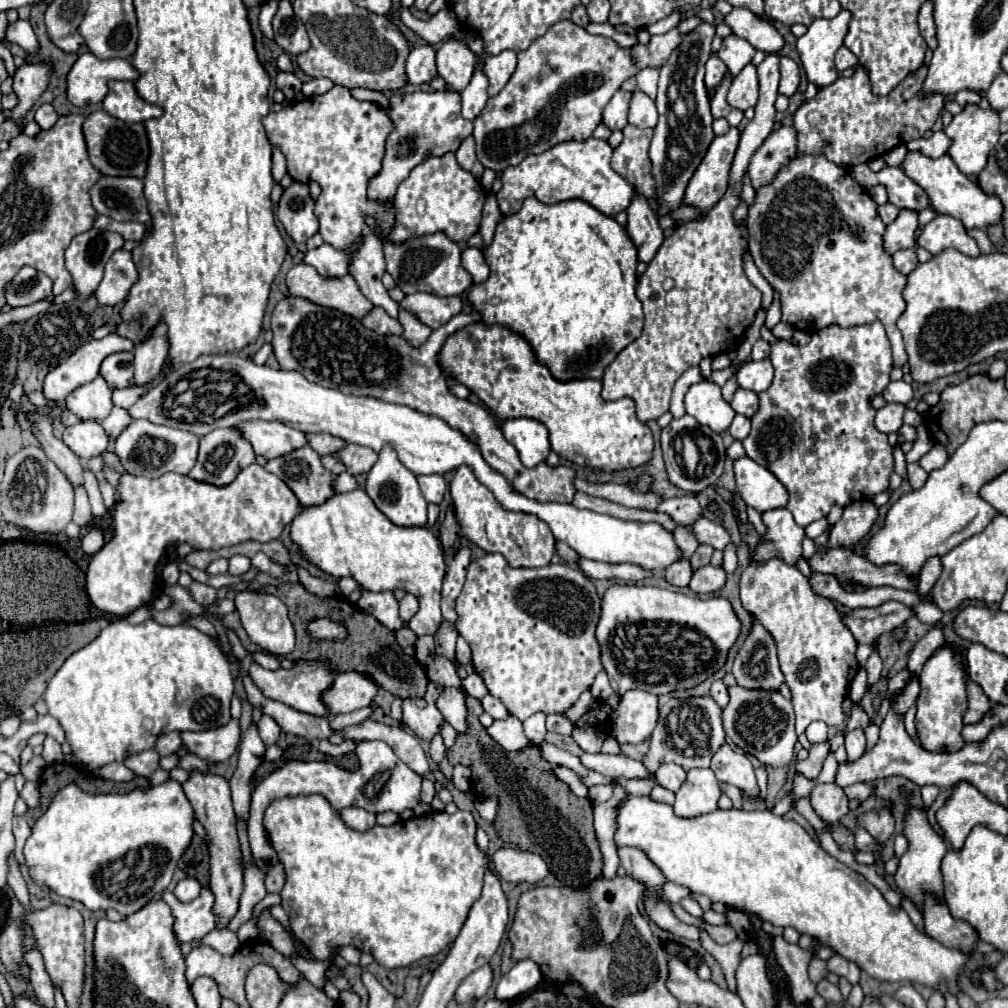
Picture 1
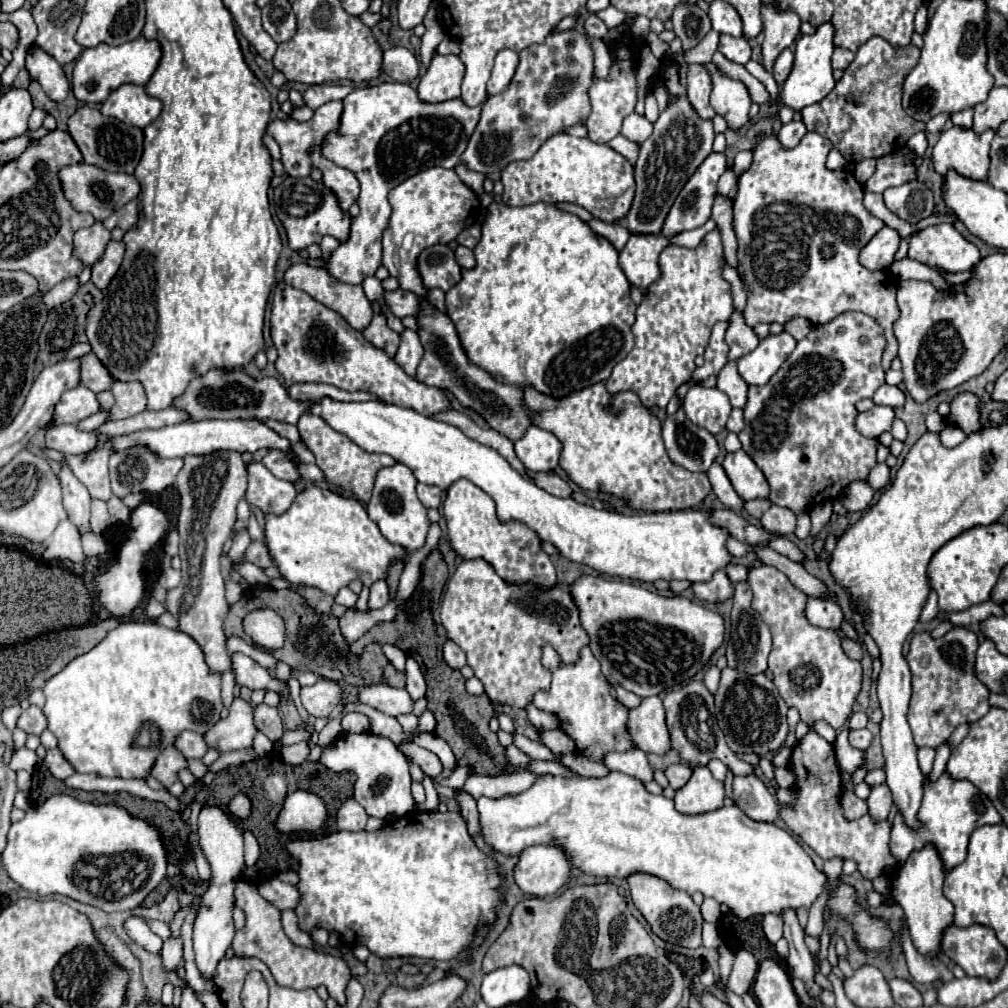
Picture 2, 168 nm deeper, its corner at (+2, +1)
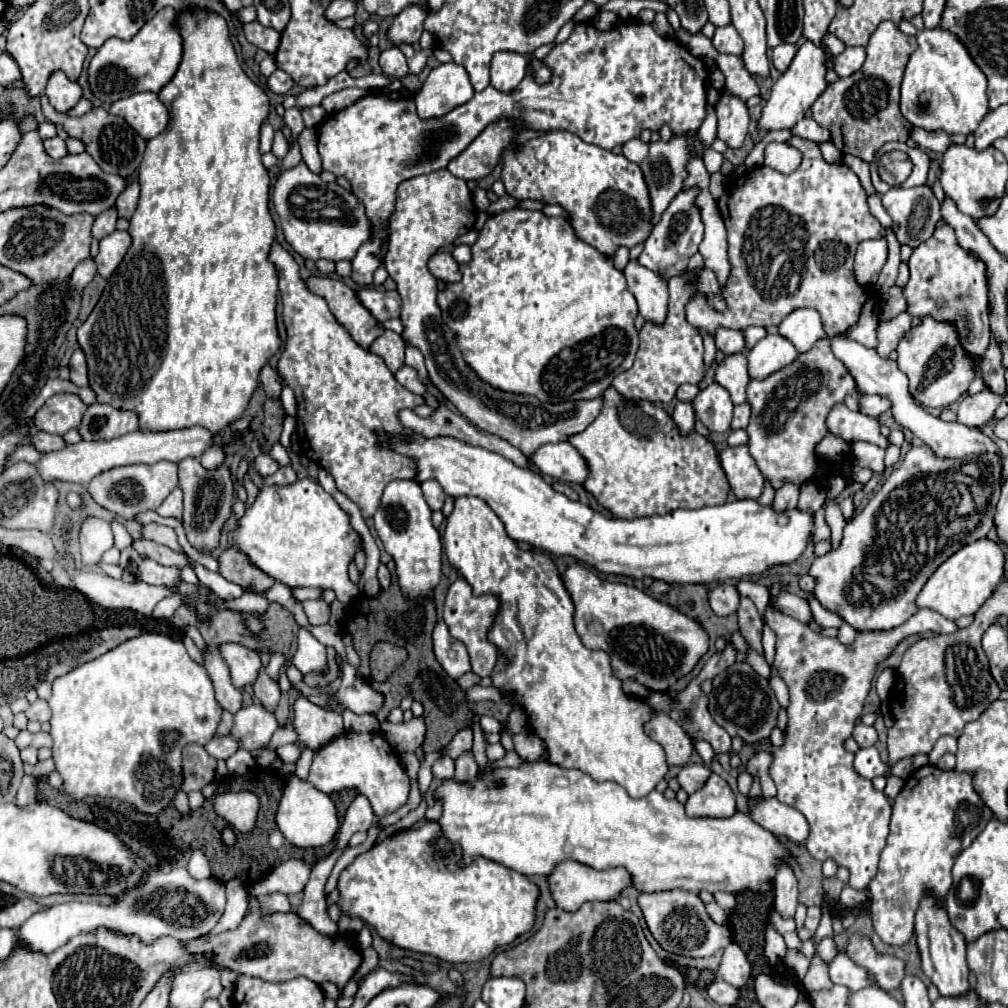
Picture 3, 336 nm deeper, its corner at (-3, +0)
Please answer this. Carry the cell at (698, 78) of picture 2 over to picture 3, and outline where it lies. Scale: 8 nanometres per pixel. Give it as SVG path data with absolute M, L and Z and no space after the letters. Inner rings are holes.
M708 107L708 117L702 123L702 127L698 129L698 137L700 137L702 147L710 147L712 141L716 139L716 113L712 107Z

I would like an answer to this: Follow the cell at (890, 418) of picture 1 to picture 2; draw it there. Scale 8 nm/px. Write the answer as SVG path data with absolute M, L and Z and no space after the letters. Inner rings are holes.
M873 406L871 410L861 412L857 416L857 430L863 436L879 438L883 432L891 430L893 418L895 418L895 412L891 406Z

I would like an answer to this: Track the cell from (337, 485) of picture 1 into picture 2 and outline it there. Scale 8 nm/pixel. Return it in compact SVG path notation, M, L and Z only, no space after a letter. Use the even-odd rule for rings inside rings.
M301 464L301 476L303 476L309 484L325 482L325 474L321 472L321 468L319 468L317 464Z

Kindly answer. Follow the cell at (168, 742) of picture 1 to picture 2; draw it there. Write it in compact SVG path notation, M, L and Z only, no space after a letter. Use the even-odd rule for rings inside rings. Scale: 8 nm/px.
M181 732L175 740L175 748L185 756L185 758L201 758L207 752L207 744L203 740L203 734L197 732Z

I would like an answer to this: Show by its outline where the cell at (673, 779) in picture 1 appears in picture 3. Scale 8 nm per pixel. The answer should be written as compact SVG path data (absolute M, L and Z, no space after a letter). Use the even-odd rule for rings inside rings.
M684 765L682 771L678 773L678 783L688 795L692 795L704 787L710 775L712 775L712 769L708 765Z

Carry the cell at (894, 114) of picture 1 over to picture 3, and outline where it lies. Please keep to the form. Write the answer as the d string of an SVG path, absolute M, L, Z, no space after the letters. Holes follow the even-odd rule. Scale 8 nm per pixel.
M882 21L866 45L866 61L858 73L830 83L814 101L812 117L830 129L832 143L842 151L872 161L876 151L888 141L906 141L910 137L910 123L898 109L900 83L910 53L918 47L914 35L904 35L896 23Z

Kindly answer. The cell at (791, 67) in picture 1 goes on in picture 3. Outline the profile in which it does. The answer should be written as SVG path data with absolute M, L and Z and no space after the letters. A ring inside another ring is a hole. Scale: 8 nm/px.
M782 43L778 47L772 49L772 63L774 67L784 73L790 65L790 61L794 59L794 53L796 53L796 45L790 45L790 43Z

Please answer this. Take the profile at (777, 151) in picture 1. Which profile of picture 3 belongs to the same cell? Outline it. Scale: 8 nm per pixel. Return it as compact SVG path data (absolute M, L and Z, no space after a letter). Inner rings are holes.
M804 117L802 121L798 121L798 125L794 125L792 133L798 137L804 137L808 141L814 141L814 143L830 141L830 131L824 129L822 125L818 125L812 117Z

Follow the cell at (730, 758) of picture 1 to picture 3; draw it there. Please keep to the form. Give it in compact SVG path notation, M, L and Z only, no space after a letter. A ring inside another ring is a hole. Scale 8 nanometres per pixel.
M760 799L760 801L748 801L752 821L774 833L776 837L786 837L794 845L806 845L808 841L808 821L806 817L788 807L782 805L778 799Z

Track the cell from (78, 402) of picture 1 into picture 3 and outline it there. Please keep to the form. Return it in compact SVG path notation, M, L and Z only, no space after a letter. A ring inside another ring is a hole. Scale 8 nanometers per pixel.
M60 393L52 395L34 415L34 425L46 433L64 435L66 431L78 427L78 421L82 421L82 413L86 411L86 405L72 393Z

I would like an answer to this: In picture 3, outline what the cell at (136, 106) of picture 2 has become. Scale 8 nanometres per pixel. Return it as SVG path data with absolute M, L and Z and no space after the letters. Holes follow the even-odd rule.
M156 93L130 95L126 99L112 103L108 111L124 117L126 123L146 141L162 133L170 119L168 109L164 107Z

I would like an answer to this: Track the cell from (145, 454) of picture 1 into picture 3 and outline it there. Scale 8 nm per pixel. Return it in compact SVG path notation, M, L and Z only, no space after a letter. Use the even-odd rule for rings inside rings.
M158 461L154 465L126 465L118 469L108 469L94 477L88 485L90 497L112 515L124 521L134 521L138 513L152 511L168 497L168 493L178 485L178 467L172 461Z

